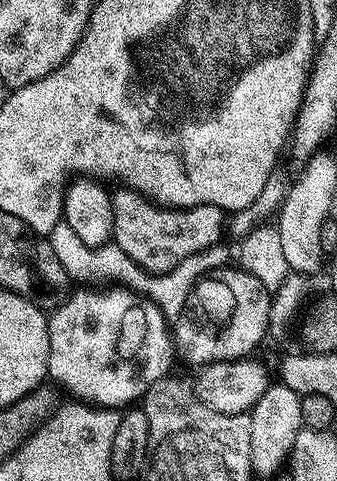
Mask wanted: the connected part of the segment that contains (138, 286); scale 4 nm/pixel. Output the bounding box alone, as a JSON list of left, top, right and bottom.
[48,220,235,322]

